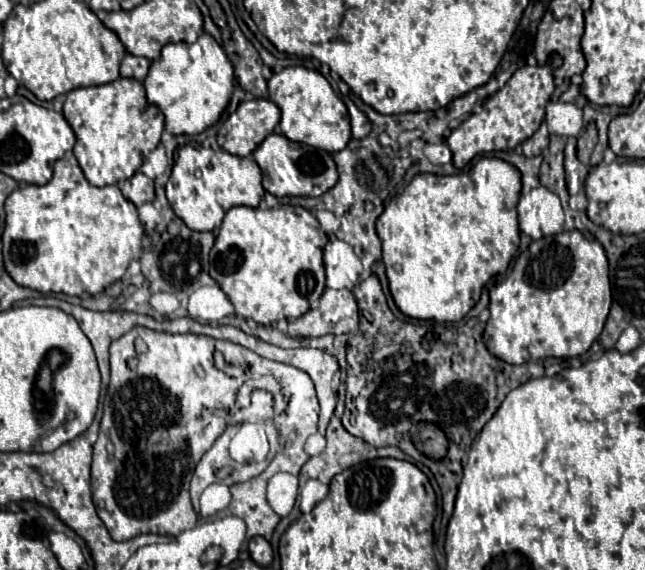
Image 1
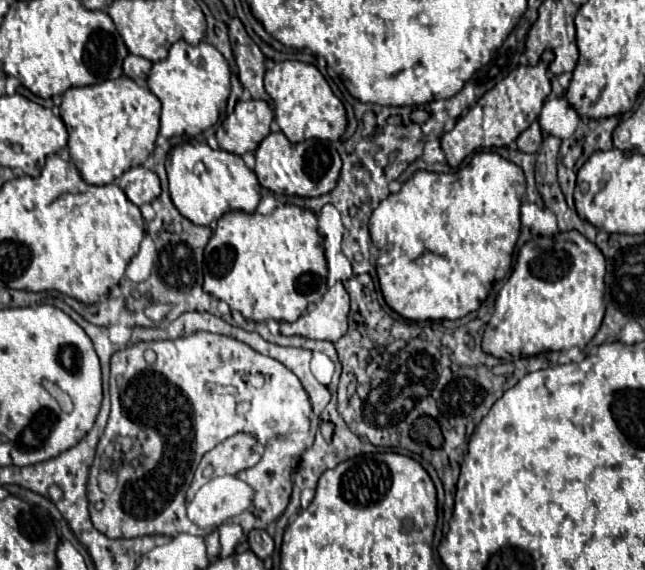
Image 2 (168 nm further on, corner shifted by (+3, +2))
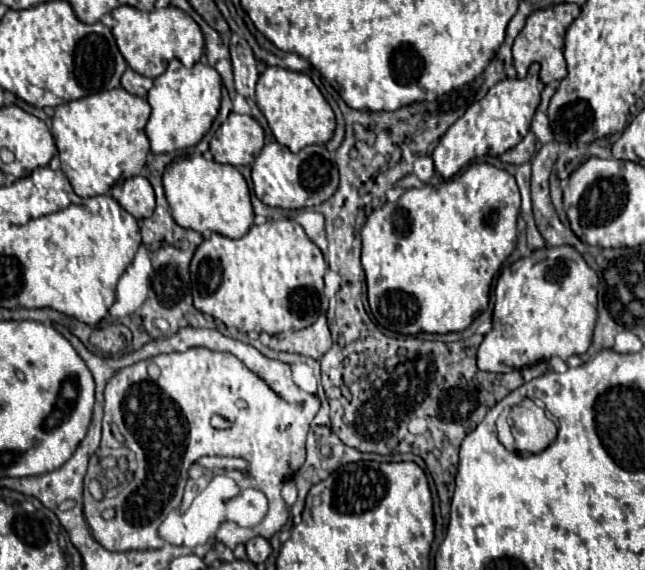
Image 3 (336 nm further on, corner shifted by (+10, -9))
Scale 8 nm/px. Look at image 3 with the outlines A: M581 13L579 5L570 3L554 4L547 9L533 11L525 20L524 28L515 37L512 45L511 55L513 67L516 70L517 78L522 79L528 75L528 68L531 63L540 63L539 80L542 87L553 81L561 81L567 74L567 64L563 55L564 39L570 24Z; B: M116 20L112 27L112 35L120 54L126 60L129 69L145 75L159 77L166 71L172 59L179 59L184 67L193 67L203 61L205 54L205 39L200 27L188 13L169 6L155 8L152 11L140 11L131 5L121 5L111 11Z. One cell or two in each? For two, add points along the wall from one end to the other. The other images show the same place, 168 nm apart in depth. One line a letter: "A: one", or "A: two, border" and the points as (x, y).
A: one
B: one

